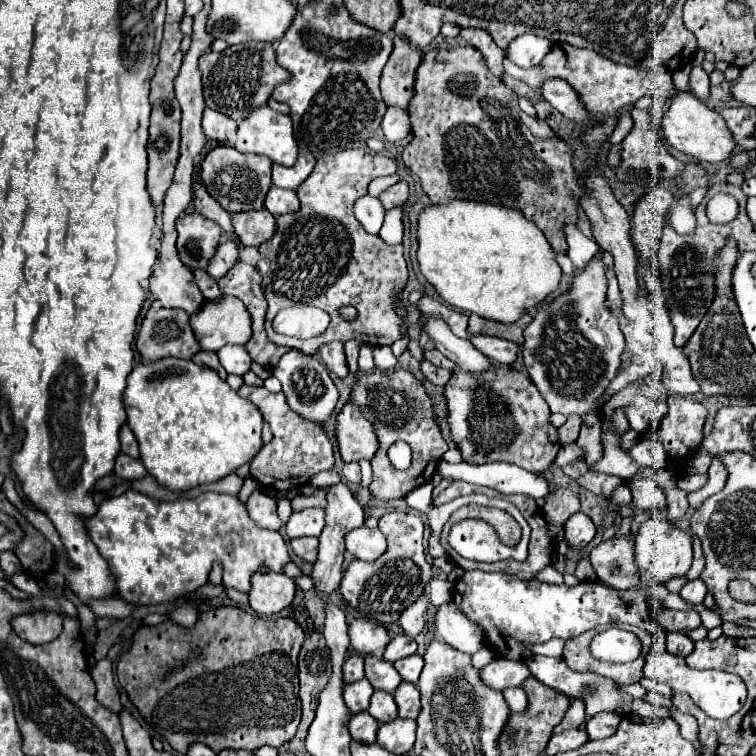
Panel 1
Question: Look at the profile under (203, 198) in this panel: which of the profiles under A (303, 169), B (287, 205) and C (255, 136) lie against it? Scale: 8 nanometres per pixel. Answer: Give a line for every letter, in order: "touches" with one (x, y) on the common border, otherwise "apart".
A: apart
B: apart
C: apart

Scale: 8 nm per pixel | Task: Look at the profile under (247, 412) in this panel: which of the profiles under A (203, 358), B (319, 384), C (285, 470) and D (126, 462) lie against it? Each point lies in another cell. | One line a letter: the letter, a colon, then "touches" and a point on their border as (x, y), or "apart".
A: touches (209, 368)
B: apart
C: touches (257, 408)
D: touches (143, 465)

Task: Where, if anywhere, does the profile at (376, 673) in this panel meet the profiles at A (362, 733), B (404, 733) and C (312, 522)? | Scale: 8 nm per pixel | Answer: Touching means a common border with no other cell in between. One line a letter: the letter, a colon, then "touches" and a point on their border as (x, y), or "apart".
A: apart
B: apart
C: apart

